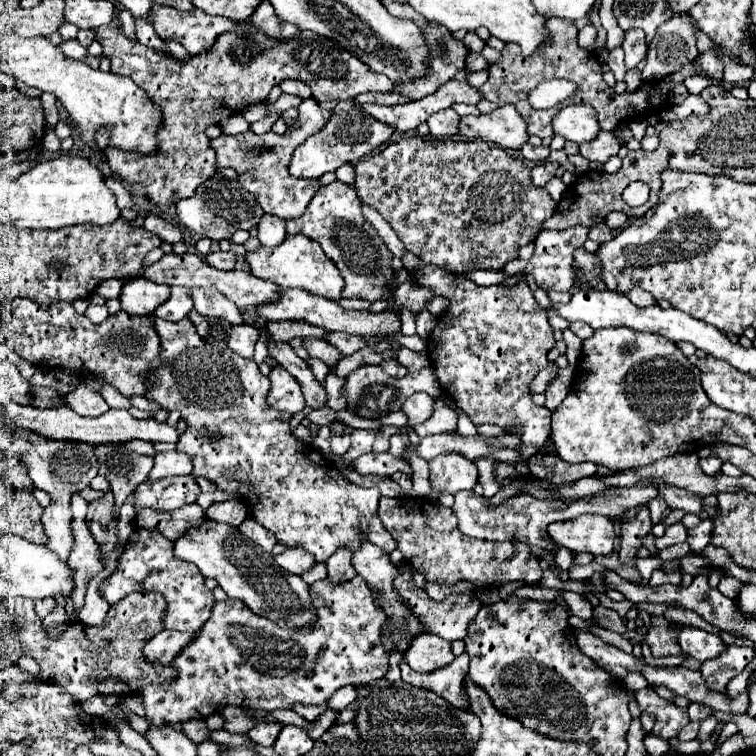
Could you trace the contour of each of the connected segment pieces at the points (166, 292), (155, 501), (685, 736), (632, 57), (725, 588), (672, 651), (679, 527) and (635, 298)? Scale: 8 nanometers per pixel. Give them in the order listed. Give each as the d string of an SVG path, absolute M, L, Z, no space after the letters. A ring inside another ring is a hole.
M136 276L124 282L120 292L120 304L122 310L128 314L146 316L152 314L156 306L166 302L168 296L170 296L170 286L148 282L146 278Z
M170 476L152 482L146 480L136 490L136 512L146 506L170 512L196 502L200 492L202 490L192 476Z
M692 720L692 722L688 722L688 726L684 726L684 728L680 730L678 738L680 738L680 740L692 740L692 738L698 736L698 730L700 730L700 722L698 722L698 720Z
M638 28L628 30L626 36L624 36L622 50L626 52L626 68L628 68L628 70L636 68L636 64L646 58L646 50L648 50L648 46L646 46L646 42L644 42L642 30L638 30Z
M723 575L717 588L722 594L724 594L724 596L736 601L741 586L742 583L738 579L732 576Z
M652 616L652 626L646 634L646 642L648 642L654 658L680 656L682 654L678 642L674 642L674 632L670 630L668 620L664 620L660 616Z
M678 522L678 524L672 524L672 526L668 526L666 528L666 534L662 536L662 538L656 538L656 546L662 550L662 548L666 548L666 546L670 546L670 544L676 544L676 542L684 542L688 538L688 530L684 528L684 524L682 522Z
M642 288L630 290L630 292L628 292L628 298L630 298L636 306L654 306L654 304L656 304L656 298L654 298L652 294L648 294L646 290L642 290Z

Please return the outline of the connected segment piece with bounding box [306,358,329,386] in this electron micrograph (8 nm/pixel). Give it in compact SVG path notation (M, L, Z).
M308 358L306 363L308 366L310 366L310 369L312 370L316 380L318 380L318 382L324 386L325 379L329 374L328 367L317 358Z

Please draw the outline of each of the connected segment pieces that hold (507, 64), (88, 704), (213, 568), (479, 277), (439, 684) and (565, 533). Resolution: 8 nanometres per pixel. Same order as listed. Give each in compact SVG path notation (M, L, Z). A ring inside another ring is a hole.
M550 18L546 22L546 42L542 42L538 46L538 50L530 56L522 56L520 52L520 46L518 44L506 44L502 56L500 56L500 62L492 64L490 70L488 70L488 80L486 84L478 90L482 94L482 100L476 104L480 112L492 112L496 110L498 106L504 106L504 104L514 104L516 110L522 114L522 118L526 120L526 126L528 126L528 134L536 134L540 138L546 138L546 136L554 136L554 130L552 130L552 120L554 116L558 114L560 108L564 108L566 104L590 104L596 112L598 112L598 120L602 124L602 130L614 130L620 122L624 120L632 120L632 118L638 118L638 116L646 116L648 110L650 112L658 112L660 108L664 108L664 102L666 102L666 94L680 82L684 82L686 76L692 76L692 74L700 74L700 66L696 64L690 64L688 68L684 68L682 72L674 72L672 76L660 80L660 82L650 82L650 84L642 84L636 92L632 94L616 94L614 88L610 88L604 78L602 78L602 66L598 62L598 56L592 54L590 58L590 52L588 50L582 50L578 44L576 44L576 26L574 22L566 22L566 20L560 20L560 18ZM548 78L566 78L566 80L572 80L578 84L578 90L572 98L560 102L558 106L550 108L550 110L534 110L530 104L528 104L528 94L542 82L542 80L548 80Z
M101 695L93 696L85 702L80 703L83 711L92 716L104 716L109 712L109 708L104 703L104 698Z
M212 520L202 522L200 528L190 528L184 536L174 540L174 556L192 562L208 578L218 580L220 588L230 596L246 602L254 614L278 622L286 628L302 628L314 624L314 612L310 610L308 584L286 570L282 570L272 554L264 552L258 544L246 538L238 528L230 524L218 524Z
M470 270L464 272L460 278L468 278L472 282L476 282L478 286L492 286L492 284L500 284L506 276L502 276L500 272L488 272L488 270Z
M462 654L458 658L454 658L448 666L444 668L438 668L434 672L414 672L410 670L408 662L402 660L400 662L400 670L402 670L402 680L412 684L412 686L418 686L418 688L426 688L426 690L434 690L438 696L446 698L452 706L458 706L458 708L468 708L470 702L466 700L466 694L464 694L464 686L462 686L462 674L468 672L468 654Z
M594 514L554 522L548 526L548 534L554 542L574 552L590 552L594 556L610 554L616 540L614 522L606 516L594 516Z

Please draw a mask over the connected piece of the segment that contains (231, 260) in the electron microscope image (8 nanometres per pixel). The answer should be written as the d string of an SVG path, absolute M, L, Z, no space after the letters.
M210 252L206 256L206 262L218 270L230 270L236 266L236 254L234 252Z

